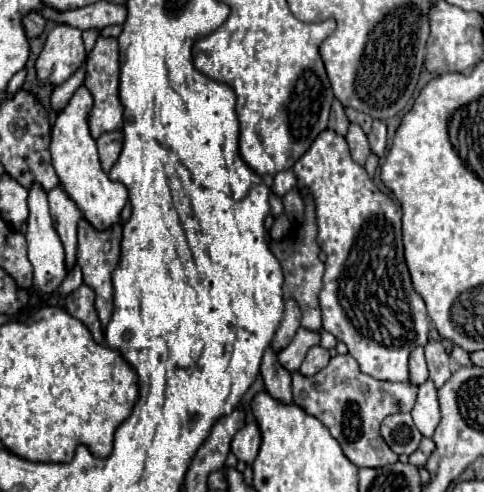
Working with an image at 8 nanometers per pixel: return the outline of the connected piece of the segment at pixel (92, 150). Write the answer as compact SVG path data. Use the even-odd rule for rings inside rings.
M85 86L77 88L73 98L69 100L67 108L57 116L57 122L53 126L51 136L51 158L53 168L59 176L61 188L67 192L67 196L77 204L83 218L99 232L109 232L113 226L121 226L121 210L127 202L127 188L119 182L111 182L109 176L103 172L97 156L95 140L91 138L91 132L87 128L87 116L91 110L91 94Z

